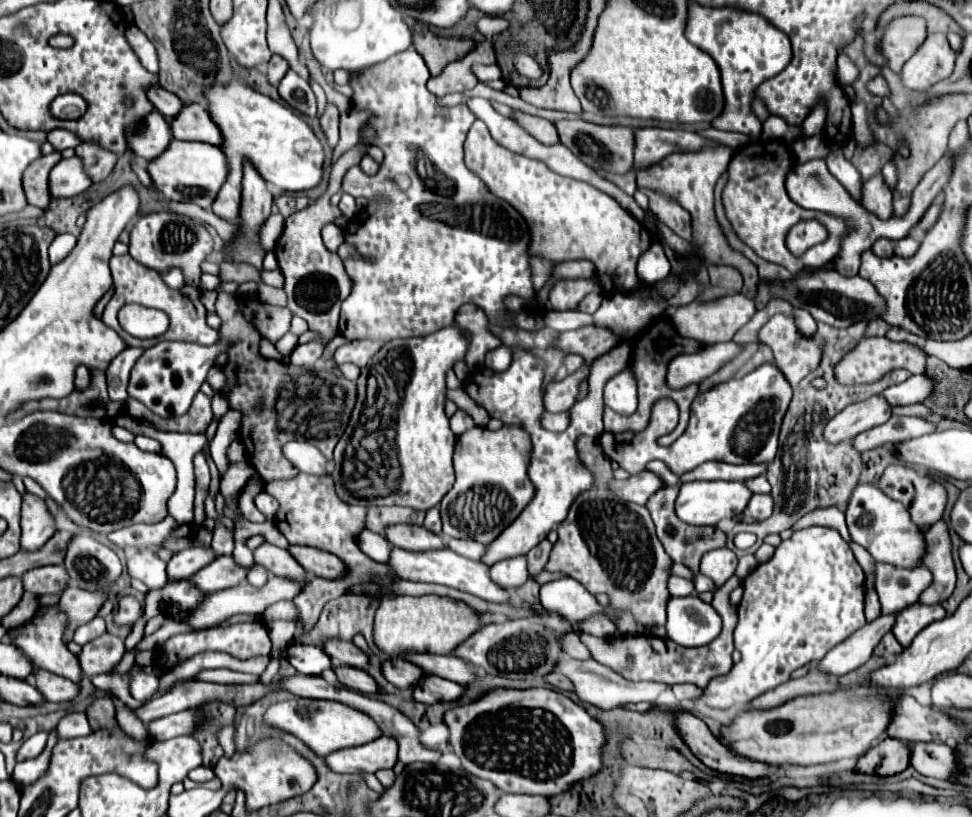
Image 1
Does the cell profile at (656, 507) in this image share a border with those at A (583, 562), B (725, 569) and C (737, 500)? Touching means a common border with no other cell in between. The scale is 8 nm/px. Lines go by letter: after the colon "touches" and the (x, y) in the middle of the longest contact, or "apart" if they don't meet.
A: touches (658, 535)
B: touches (707, 552)
C: touches (686, 521)

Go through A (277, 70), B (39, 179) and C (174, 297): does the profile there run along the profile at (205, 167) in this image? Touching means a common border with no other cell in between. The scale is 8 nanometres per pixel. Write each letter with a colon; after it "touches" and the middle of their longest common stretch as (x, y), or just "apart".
A: apart
B: apart
C: apart

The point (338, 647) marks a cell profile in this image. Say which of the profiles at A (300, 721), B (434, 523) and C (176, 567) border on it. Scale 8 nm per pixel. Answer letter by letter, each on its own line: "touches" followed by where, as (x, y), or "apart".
A: apart
B: apart
C: apart

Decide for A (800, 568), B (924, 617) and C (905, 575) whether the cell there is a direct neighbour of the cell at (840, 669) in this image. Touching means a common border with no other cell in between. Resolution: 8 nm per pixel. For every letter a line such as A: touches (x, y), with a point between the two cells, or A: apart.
A: touches (841, 642)
B: touches (895, 621)
C: touches (889, 613)

